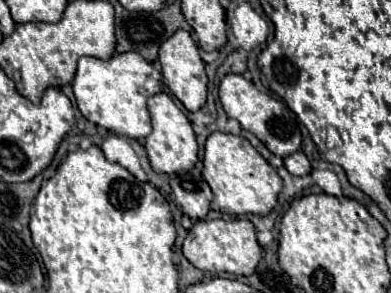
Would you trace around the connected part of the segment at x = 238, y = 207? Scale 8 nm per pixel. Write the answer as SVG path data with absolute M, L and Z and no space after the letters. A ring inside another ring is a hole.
M215 131L207 137L205 143L205 157L203 157L203 179L209 183L213 191L213 201L221 211L243 215L243 213L257 213L267 215L275 203L277 195L283 187L281 177L277 171L257 153L257 149L241 135L221 133Z

